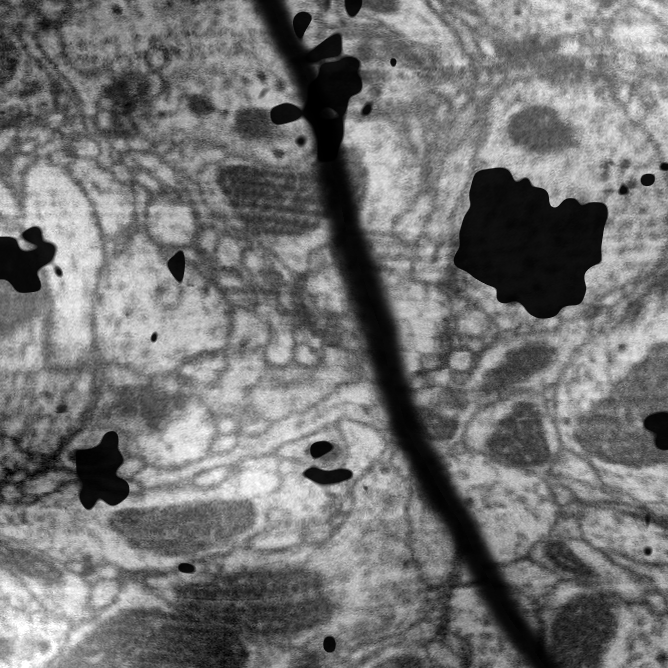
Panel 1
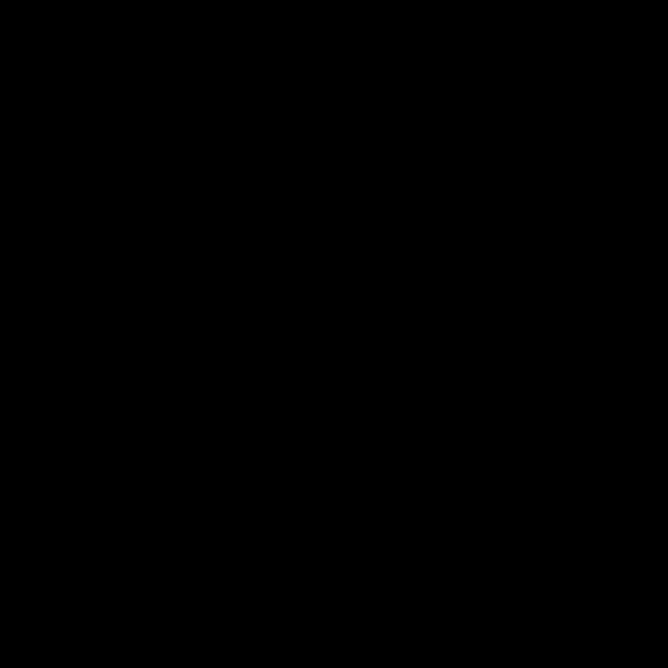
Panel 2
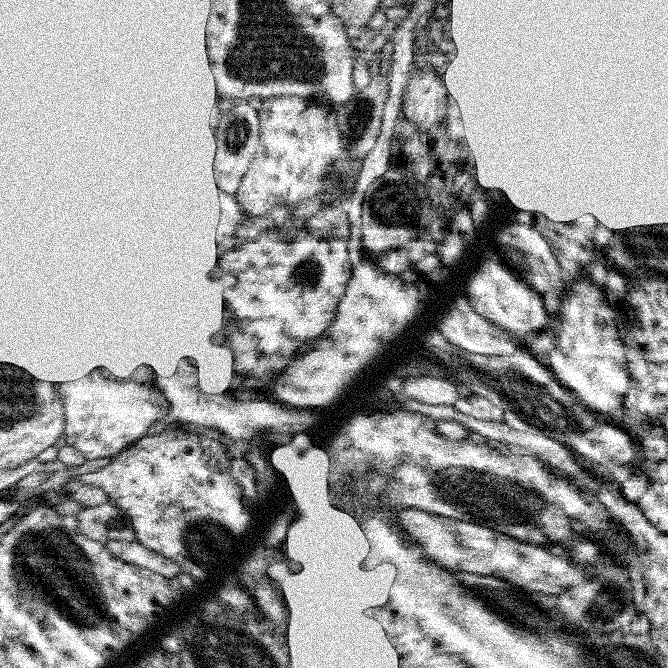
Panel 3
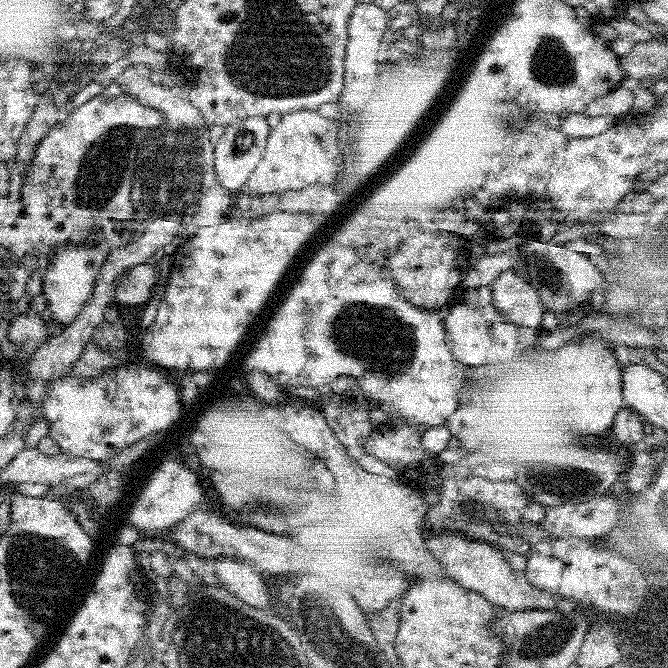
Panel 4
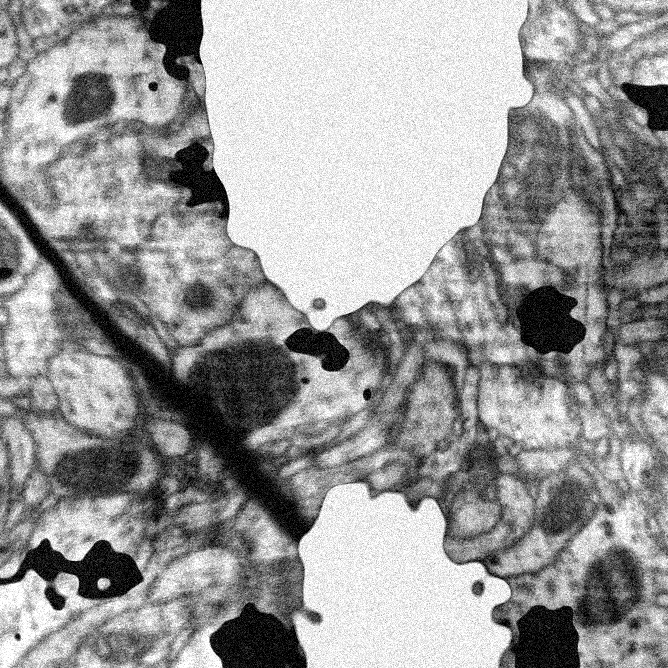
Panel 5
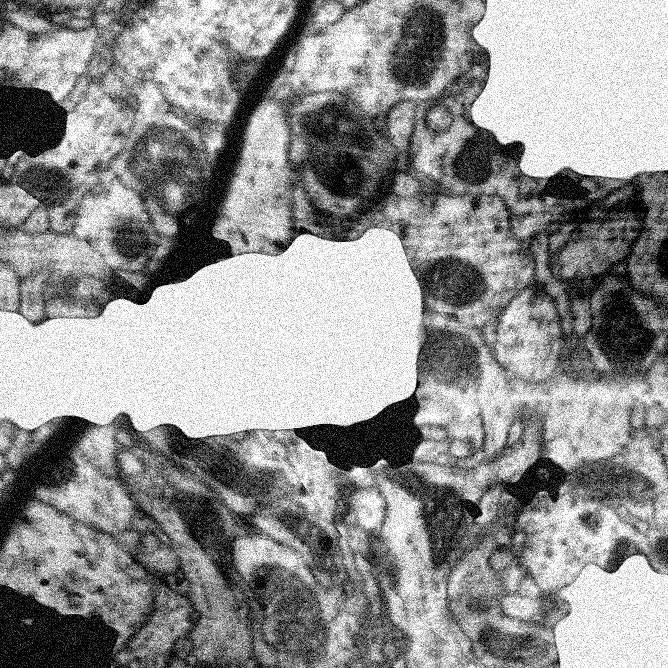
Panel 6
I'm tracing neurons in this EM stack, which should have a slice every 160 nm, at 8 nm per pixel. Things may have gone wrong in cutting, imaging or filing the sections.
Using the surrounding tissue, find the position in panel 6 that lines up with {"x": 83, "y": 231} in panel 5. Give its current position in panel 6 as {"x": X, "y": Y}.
{"x": 561, "y": 218}

